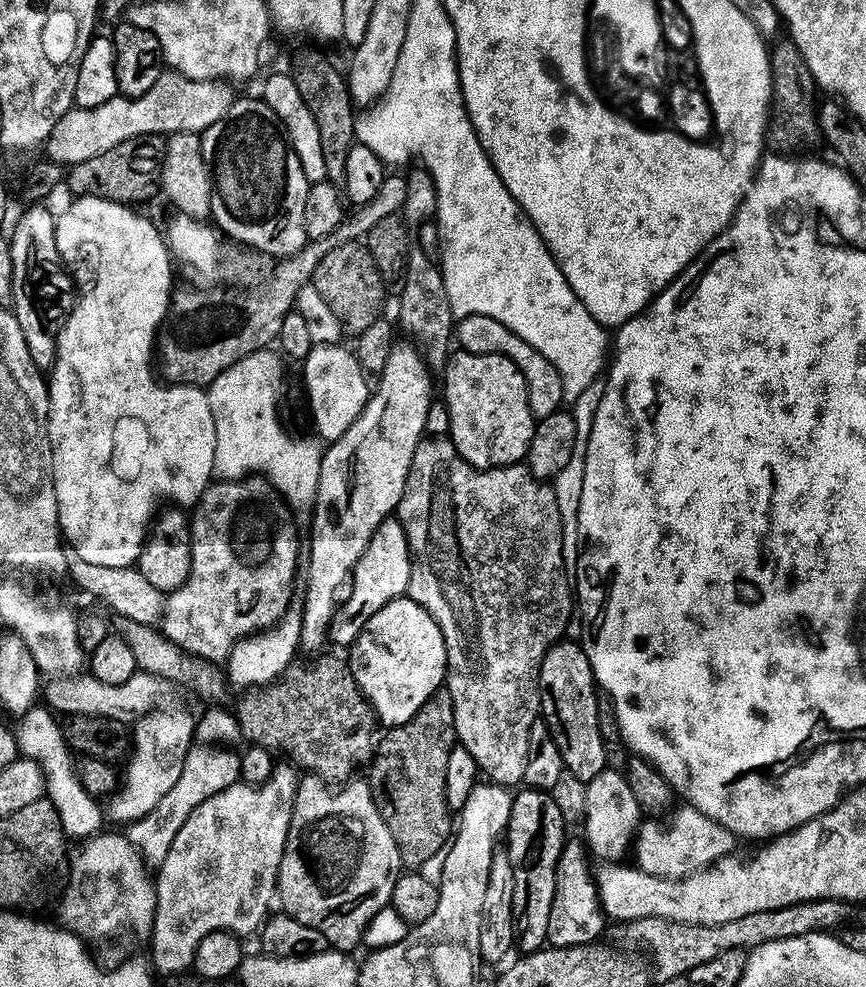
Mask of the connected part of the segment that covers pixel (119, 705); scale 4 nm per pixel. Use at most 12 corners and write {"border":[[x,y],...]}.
{"border":[[137,672],[121,686],[91,674],[44,690],[67,717],[133,725],[155,713],[175,685]]}

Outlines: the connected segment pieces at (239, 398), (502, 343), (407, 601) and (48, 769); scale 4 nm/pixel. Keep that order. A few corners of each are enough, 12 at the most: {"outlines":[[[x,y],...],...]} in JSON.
{"outlines":[[[275,351],[255,352],[207,389],[216,472],[265,474],[311,509],[325,441],[280,421]],[[494,318],[459,321],[463,351],[522,370],[537,421],[565,407],[562,374]],[[410,598],[371,613],[350,667],[385,729],[448,678],[438,623]],[[49,709],[32,710],[18,748],[38,761],[65,835],[105,829],[101,803],[82,785],[75,755]]]}

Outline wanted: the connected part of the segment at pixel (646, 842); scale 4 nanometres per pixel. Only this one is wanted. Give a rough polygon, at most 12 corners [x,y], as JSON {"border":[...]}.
{"border":[[697,808],[648,818],[645,877],[686,880],[727,861],[737,837]]}

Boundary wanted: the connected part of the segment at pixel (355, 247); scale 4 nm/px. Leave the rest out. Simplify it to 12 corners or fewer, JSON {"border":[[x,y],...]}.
{"border":[[361,243],[337,245],[312,286],[347,333],[365,333],[388,298]]}

